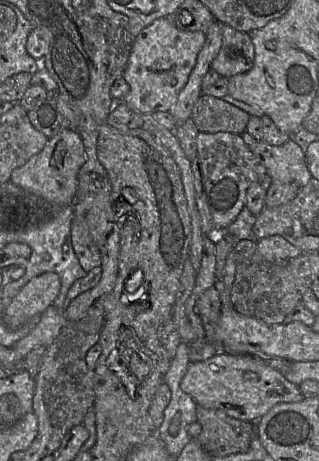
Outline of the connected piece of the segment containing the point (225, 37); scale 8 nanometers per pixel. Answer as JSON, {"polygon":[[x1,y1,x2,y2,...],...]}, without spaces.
{"polygon":[[222,24,222,45,211,63,221,77,249,71,254,64,254,45,249,33]]}

